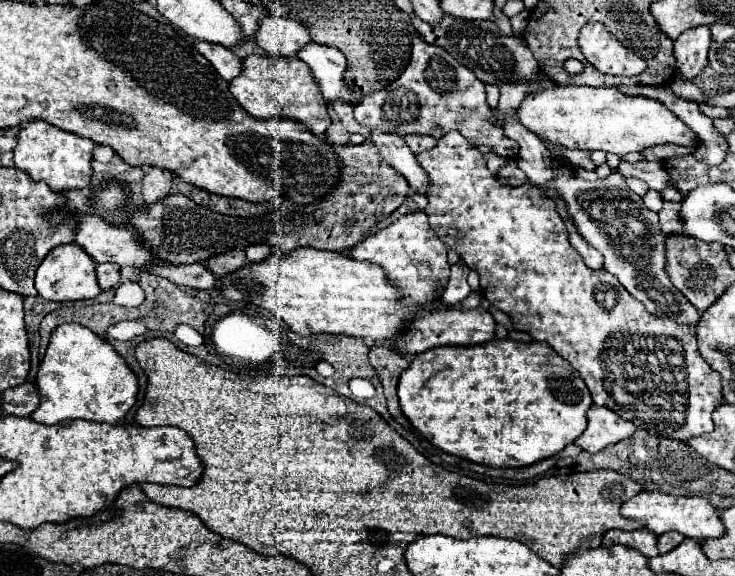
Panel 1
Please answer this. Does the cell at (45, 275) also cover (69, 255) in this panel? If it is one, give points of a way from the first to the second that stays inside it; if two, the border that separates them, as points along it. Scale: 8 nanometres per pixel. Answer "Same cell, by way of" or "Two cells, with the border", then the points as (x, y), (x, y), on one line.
Same cell, by way of (57, 264)

